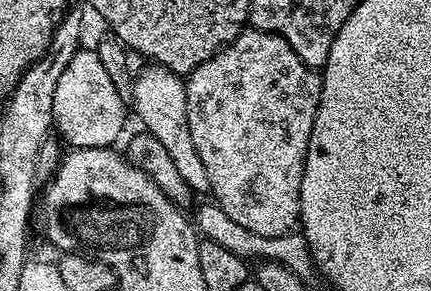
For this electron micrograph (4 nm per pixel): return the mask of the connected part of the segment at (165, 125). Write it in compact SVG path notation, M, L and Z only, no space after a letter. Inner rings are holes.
M146 64L139 74L137 71L133 75L129 101L132 103L133 113L135 110L139 120L146 125L143 126L145 133L160 140L160 144L164 144L164 148L168 148L168 156L172 156L172 164L176 164L176 170L180 172L180 176L184 176L184 182L190 186L191 191L209 191L208 172L205 171L199 153L192 144L192 132L188 128L188 100L186 99L185 81L168 68L157 64Z

